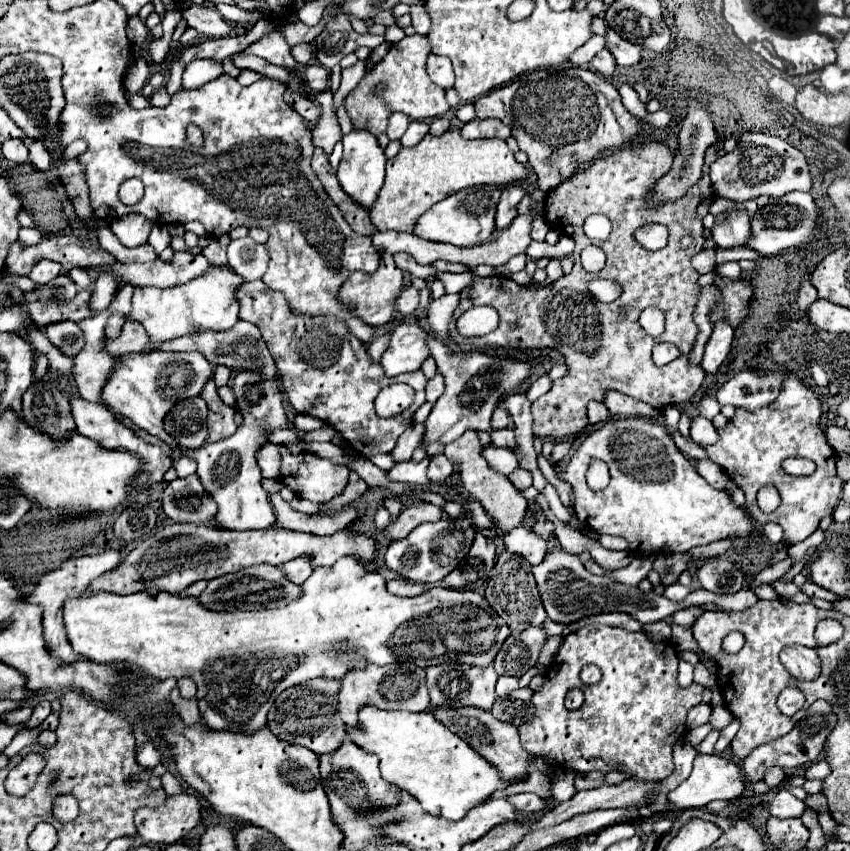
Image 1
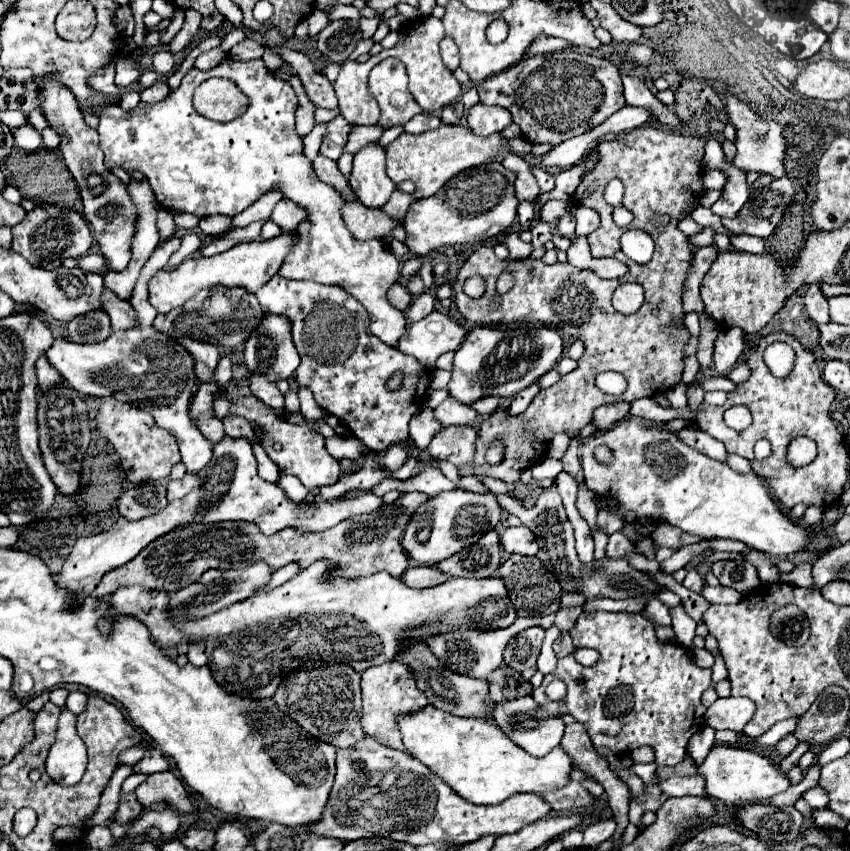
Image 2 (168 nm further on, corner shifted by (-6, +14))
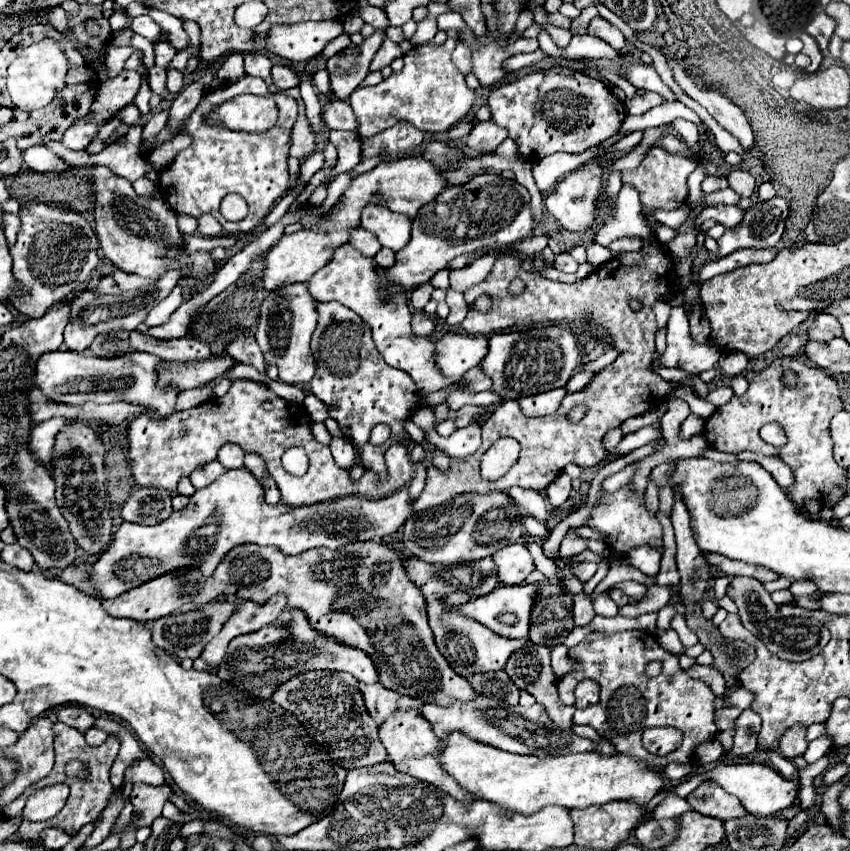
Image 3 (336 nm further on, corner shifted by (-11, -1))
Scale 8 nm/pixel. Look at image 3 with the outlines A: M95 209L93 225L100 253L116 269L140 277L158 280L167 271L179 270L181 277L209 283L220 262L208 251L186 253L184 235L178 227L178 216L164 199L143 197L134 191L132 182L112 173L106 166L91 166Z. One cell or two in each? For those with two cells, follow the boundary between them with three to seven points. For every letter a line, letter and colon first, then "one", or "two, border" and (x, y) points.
A: one

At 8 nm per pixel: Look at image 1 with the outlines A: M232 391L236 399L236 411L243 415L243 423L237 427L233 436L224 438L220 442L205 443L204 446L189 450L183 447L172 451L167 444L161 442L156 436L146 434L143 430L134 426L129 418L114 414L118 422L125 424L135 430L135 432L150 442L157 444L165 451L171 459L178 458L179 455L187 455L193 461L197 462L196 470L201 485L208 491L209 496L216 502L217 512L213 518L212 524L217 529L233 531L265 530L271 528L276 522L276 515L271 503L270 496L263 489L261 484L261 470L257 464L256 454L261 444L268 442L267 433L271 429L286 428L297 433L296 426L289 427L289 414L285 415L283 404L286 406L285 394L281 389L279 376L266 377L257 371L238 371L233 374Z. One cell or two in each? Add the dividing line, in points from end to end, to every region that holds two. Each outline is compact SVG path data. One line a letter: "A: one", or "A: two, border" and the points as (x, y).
A: one

